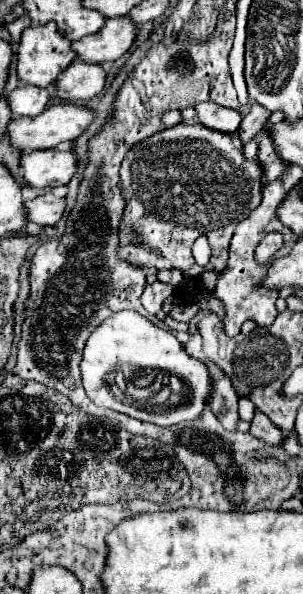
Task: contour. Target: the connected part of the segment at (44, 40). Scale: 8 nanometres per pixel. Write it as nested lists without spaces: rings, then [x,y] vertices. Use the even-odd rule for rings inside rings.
[[[49,22],[45,26],[29,26],[23,30],[21,44],[17,50],[17,74],[25,84],[47,88],[61,76],[61,72],[65,72],[65,68],[75,58],[77,54],[71,48],[71,40],[67,40],[65,36],[61,36],[61,32],[57,32],[57,24]]]

